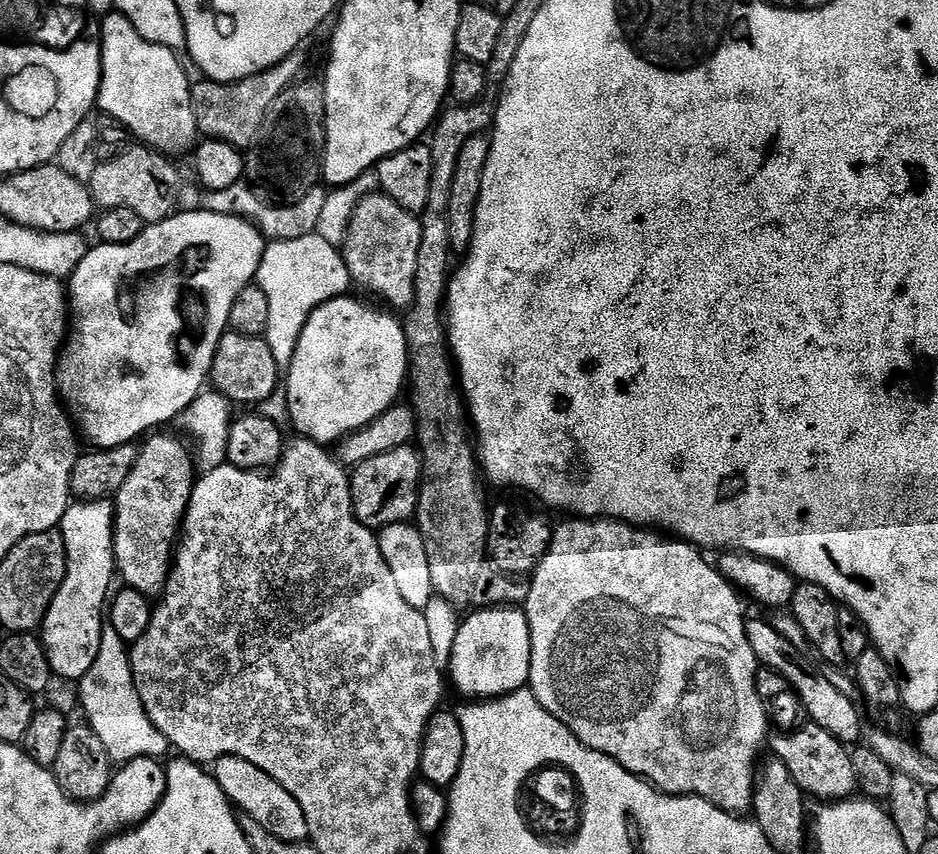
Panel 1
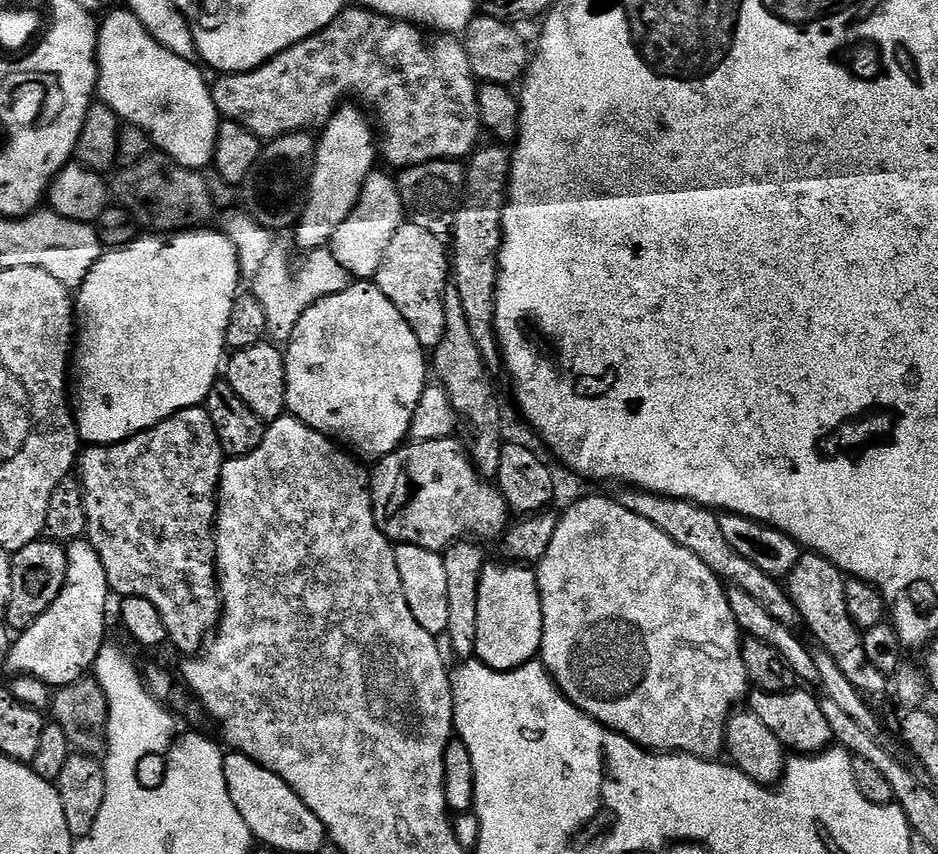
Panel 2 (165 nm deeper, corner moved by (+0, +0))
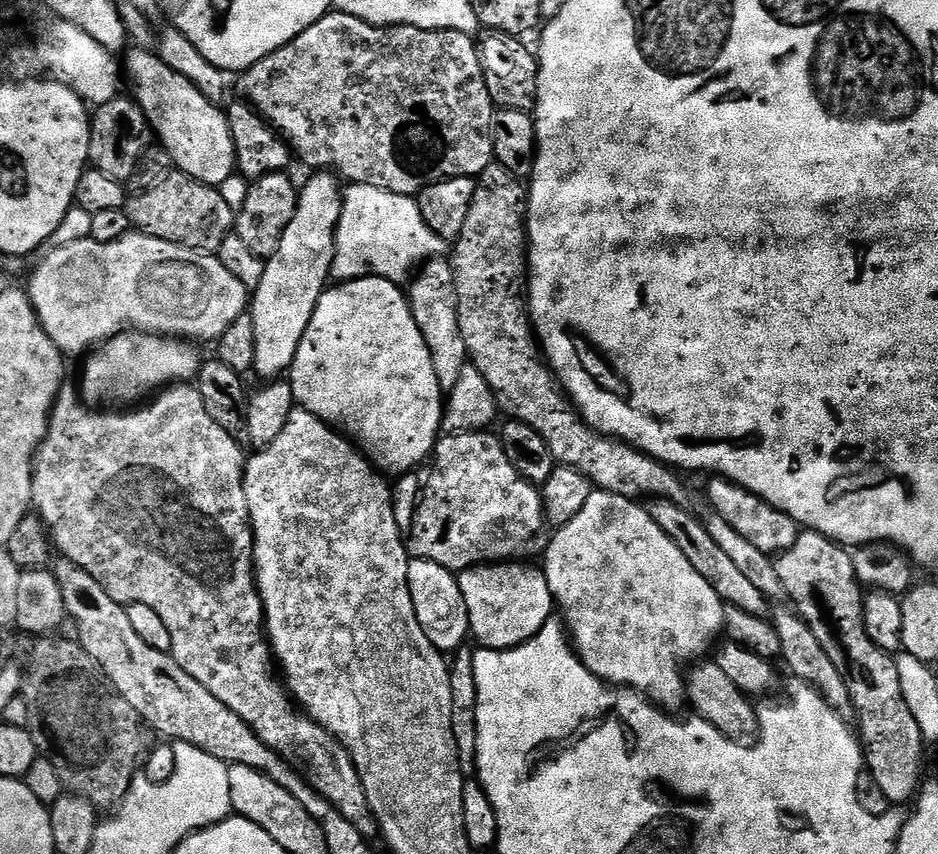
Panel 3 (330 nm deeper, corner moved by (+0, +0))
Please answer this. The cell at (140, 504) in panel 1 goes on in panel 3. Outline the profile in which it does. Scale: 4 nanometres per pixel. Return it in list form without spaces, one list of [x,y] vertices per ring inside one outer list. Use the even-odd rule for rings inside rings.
[[[181,382],[171,385],[159,393],[155,398],[149,399],[143,406],[135,410],[97,410],[89,406],[82,399],[81,393],[76,392],[71,386],[60,389],[56,405],[52,407],[52,417],[48,423],[48,433],[42,442],[42,446],[36,451],[36,463],[32,469],[32,502],[35,511],[41,520],[44,521],[45,528],[50,533],[50,539],[55,551],[63,559],[74,562],[86,574],[90,574],[100,583],[102,590],[114,598],[114,602],[123,604],[141,604],[150,606],[150,610],[155,610],[158,618],[162,618],[166,630],[170,630],[170,642],[172,643],[171,656],[176,659],[178,666],[190,674],[190,678],[195,678],[197,682],[202,682],[222,706],[226,706],[270,750],[274,750],[282,759],[291,764],[297,772],[303,776],[304,781],[326,802],[330,802],[358,830],[363,836],[375,837],[378,832],[378,825],[375,816],[372,815],[372,808],[366,798],[366,790],[362,786],[362,778],[352,761],[352,755],[338,743],[334,737],[326,731],[318,722],[314,722],[308,713],[301,710],[296,701],[292,699],[285,681],[278,675],[277,665],[266,635],[266,625],[264,622],[264,603],[260,597],[260,591],[256,589],[256,565],[252,562],[254,554],[254,538],[252,537],[252,523],[250,522],[250,510],[246,506],[246,490],[244,489],[244,465],[246,463],[246,452],[243,452],[241,441],[230,438],[214,418],[210,418],[210,413],[206,410],[206,402],[202,402],[202,394],[199,387],[192,382]]]

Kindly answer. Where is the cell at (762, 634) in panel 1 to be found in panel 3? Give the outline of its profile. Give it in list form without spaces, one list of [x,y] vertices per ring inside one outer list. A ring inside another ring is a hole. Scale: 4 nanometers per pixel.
[[[649,499],[646,507],[650,518],[654,518],[654,522],[658,522],[658,526],[662,526],[662,530],[666,530],[666,534],[674,542],[674,546],[678,546],[678,550],[682,550],[682,554],[686,554],[690,566],[694,566],[694,570],[698,570],[698,574],[702,574],[702,578],[706,578],[706,582],[710,582],[710,586],[714,586],[714,590],[725,605],[738,606],[738,610],[747,610],[749,614],[759,616],[764,616],[769,611],[769,600],[737,569],[737,565],[733,563],[732,559],[729,559],[729,555],[710,538],[703,519],[695,520],[687,512],[684,504],[676,504],[672,500]]]

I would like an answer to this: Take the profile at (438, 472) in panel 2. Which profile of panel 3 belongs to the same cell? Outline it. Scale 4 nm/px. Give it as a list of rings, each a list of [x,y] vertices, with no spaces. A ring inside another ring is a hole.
[[[488,430],[441,435],[432,449],[427,468],[428,473],[421,484],[421,473],[416,470],[403,473],[397,479],[400,481],[394,484],[392,505],[400,527],[400,538],[409,557],[438,562],[438,566],[459,574],[476,564],[524,562],[532,558],[528,556],[539,557],[547,548],[550,528],[544,515],[540,488],[528,483],[521,472],[514,470],[510,458],[506,458],[499,435]]]

